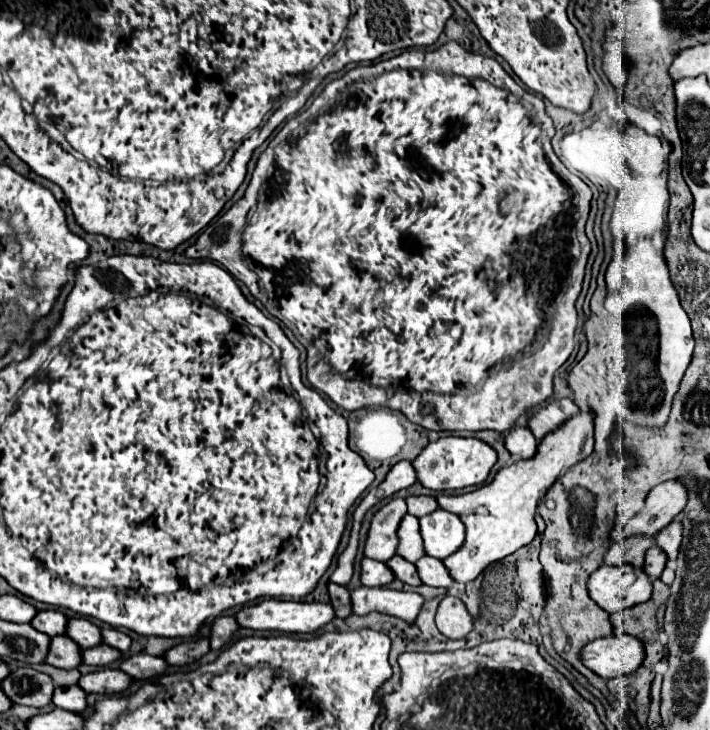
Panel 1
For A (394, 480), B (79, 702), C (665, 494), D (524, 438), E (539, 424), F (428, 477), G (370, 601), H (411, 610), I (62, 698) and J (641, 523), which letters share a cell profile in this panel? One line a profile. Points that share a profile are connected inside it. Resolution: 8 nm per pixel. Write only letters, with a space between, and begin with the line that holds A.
A
B I
C J
D
E
F
G H

